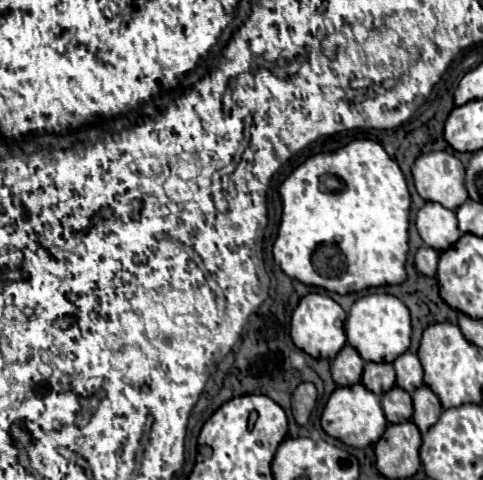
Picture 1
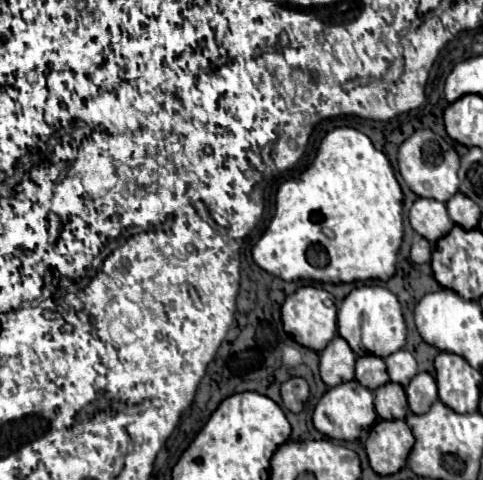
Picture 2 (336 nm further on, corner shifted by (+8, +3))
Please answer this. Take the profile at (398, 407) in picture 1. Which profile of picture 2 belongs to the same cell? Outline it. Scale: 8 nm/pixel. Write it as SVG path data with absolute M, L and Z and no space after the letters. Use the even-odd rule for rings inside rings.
M386 383L374 391L374 405L382 419L404 419L408 413L406 393L396 383Z

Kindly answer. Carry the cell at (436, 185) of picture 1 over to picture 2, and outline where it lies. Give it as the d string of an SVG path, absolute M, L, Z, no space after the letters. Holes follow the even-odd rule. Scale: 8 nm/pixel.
M420 129L408 137L398 149L398 169L406 185L418 195L446 203L458 191L458 167L460 159L452 145L448 145L440 135L430 129Z

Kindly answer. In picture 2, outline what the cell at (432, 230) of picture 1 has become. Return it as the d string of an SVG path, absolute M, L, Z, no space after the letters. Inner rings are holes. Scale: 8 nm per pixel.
M418 197L414 205L410 207L408 219L410 219L412 229L424 239L428 239L430 243L436 243L454 225L446 213L444 203L434 201L434 199L422 199L422 197Z

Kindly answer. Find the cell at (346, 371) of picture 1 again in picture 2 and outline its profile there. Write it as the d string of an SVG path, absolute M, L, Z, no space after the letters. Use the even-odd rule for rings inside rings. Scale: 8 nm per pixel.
M336 335L320 353L320 377L328 387L354 379L356 355L350 345Z

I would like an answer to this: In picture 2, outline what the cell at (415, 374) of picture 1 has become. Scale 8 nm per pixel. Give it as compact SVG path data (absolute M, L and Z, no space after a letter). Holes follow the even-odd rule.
M400 349L392 355L388 355L384 361L386 361L386 367L388 367L390 381L394 381L402 387L406 387L408 381L418 373L418 363L412 357L412 353L406 351L406 349Z

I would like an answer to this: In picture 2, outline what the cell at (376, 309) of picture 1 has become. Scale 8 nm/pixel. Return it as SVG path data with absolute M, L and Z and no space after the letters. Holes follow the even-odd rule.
M364 285L352 289L338 309L338 333L348 341L348 345L358 357L388 357L396 349L402 349L406 343L406 323L396 295L378 285Z

